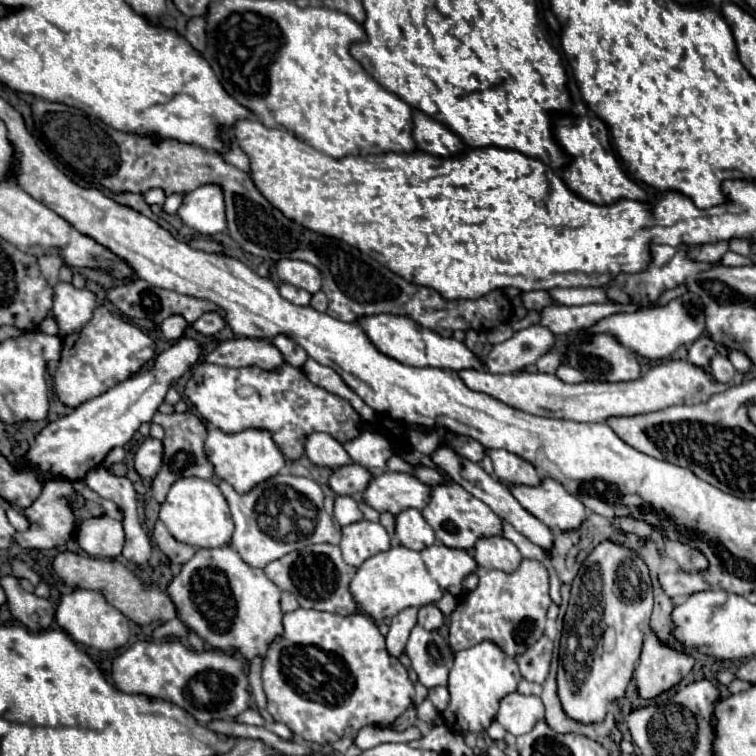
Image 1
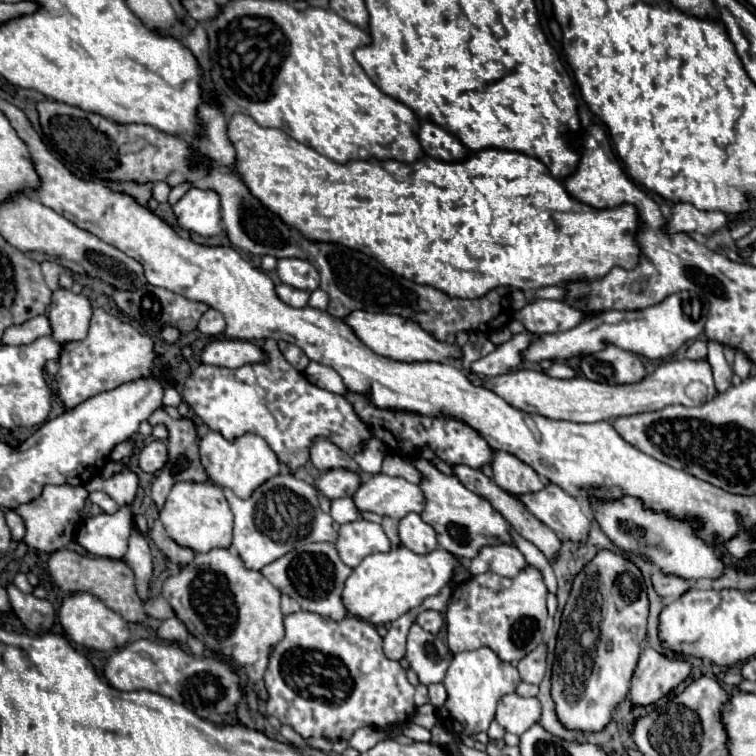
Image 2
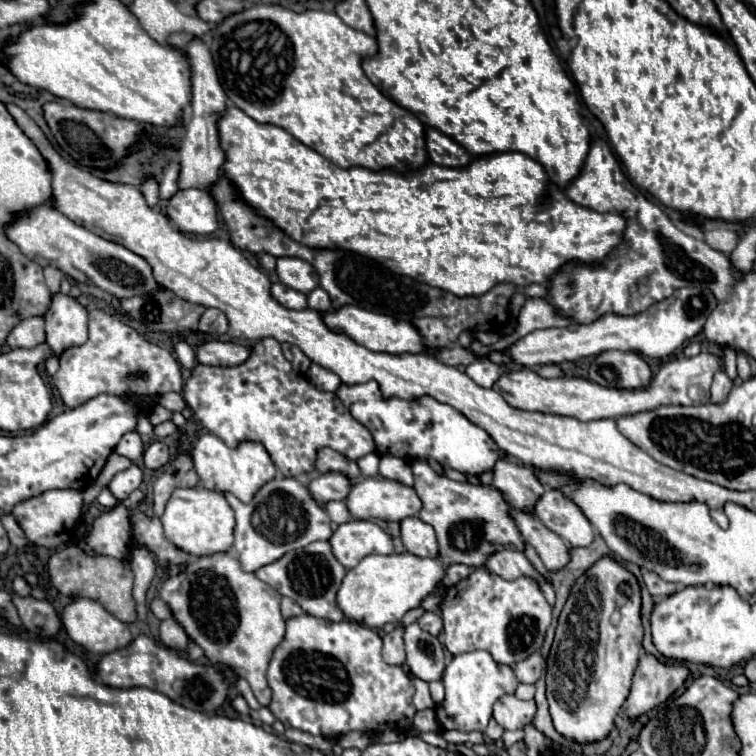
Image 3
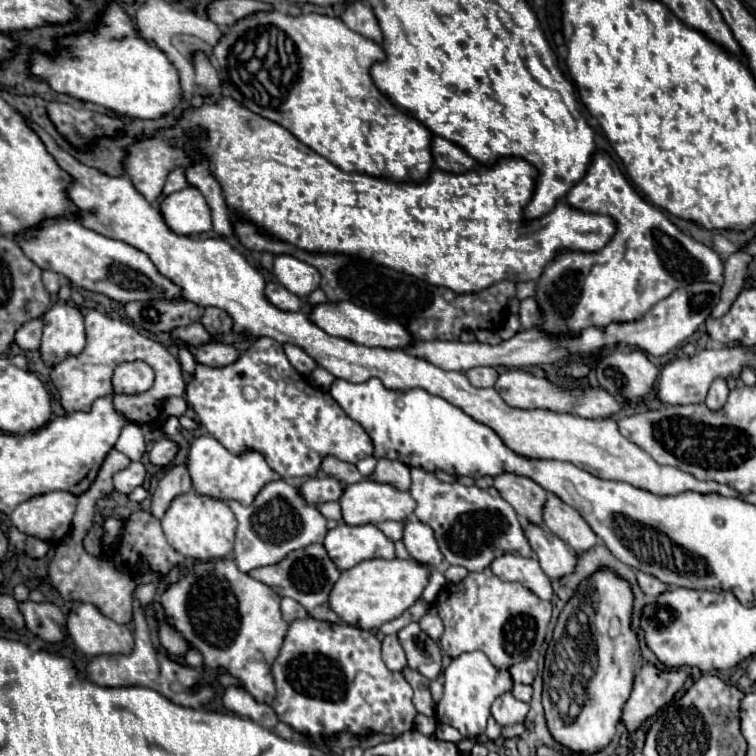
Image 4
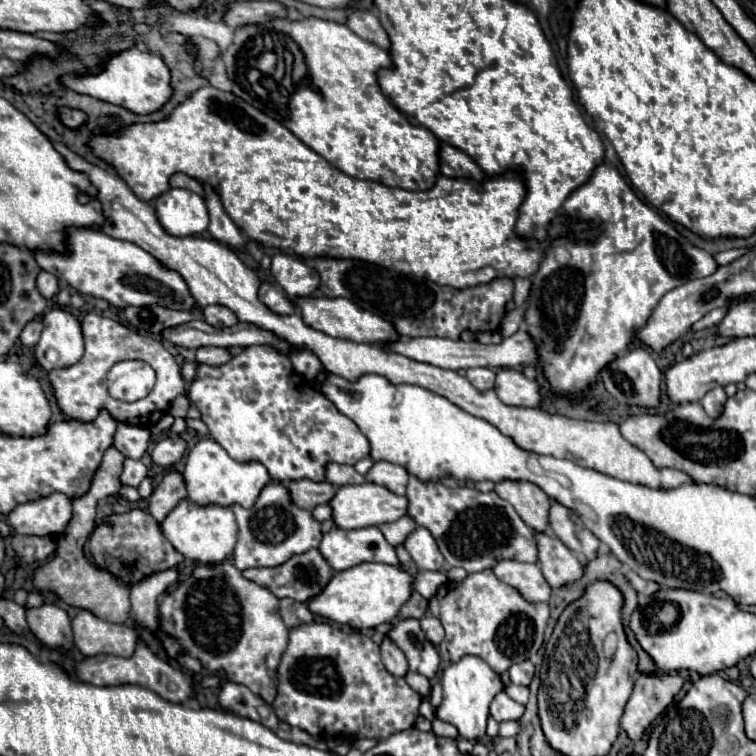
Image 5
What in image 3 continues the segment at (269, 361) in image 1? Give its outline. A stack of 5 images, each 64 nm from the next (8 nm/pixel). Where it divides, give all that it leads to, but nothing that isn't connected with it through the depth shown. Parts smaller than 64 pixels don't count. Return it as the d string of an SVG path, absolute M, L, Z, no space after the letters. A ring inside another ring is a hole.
M212 340L200 346L198 362L208 366L238 366L250 358L252 350L248 346L236 342L220 342Z

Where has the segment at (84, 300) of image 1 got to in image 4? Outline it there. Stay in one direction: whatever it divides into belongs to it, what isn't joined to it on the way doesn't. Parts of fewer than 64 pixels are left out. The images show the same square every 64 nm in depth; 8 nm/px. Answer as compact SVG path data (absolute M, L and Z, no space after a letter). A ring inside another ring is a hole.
M58 300L44 316L44 336L40 354L46 364L58 364L70 354L78 354L86 344L84 314L72 304Z

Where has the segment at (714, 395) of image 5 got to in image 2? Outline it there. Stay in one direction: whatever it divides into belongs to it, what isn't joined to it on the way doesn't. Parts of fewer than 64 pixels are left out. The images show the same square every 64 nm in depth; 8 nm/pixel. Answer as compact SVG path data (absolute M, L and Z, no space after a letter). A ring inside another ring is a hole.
M708 342L708 362L712 366L718 392L724 392L732 384L734 372L732 372L732 366L726 362L726 358L722 354L722 346L718 342Z

